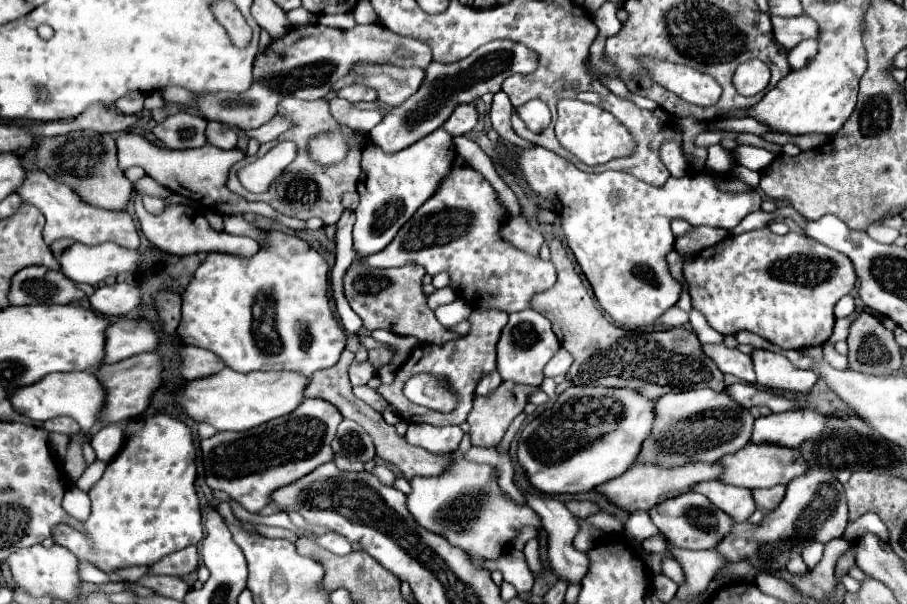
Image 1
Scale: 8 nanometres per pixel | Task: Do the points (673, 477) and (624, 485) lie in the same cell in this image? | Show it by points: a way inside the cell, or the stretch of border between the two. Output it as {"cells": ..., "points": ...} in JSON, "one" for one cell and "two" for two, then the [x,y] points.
{"cells":"one","points":[[648,488]]}

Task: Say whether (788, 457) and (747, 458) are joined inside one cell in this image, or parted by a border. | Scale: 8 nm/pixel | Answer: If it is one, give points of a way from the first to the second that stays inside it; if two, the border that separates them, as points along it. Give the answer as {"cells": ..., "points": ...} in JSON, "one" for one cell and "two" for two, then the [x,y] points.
{"cells":"one","points":[[767,453]]}

